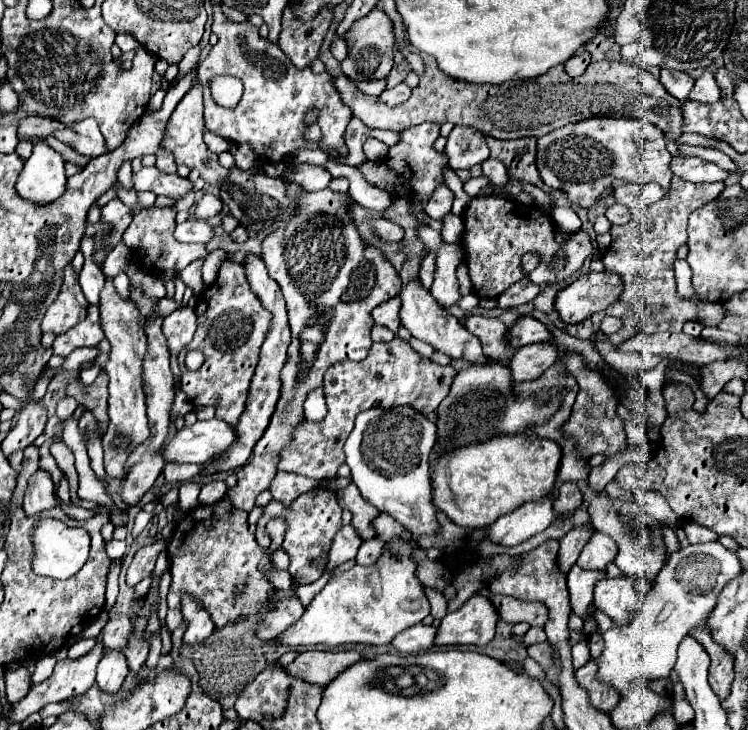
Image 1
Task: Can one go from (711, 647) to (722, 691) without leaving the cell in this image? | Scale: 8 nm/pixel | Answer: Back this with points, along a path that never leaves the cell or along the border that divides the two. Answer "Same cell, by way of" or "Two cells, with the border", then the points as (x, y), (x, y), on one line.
Same cell, by way of (716, 671), (722, 687)

